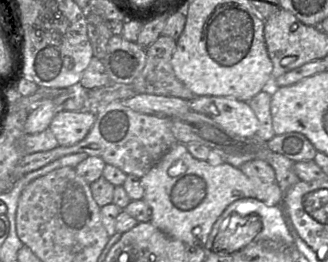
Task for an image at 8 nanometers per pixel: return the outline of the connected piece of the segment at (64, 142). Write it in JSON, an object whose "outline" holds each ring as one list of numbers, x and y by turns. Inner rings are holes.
{"outline":[[59,110,49,126,59,146,69,147,82,141,91,130,96,115,89,110]]}

